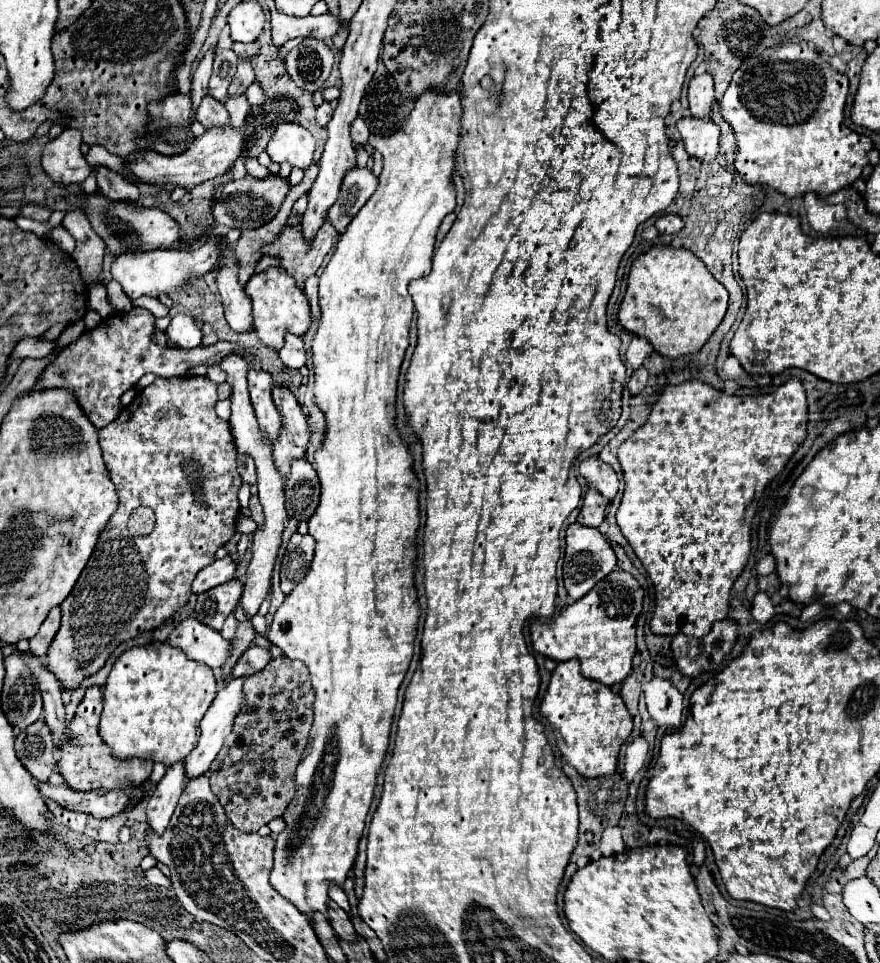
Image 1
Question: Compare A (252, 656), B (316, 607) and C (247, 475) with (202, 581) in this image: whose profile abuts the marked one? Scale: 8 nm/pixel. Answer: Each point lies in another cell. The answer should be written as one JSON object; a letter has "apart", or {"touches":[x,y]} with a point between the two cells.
{"A":"apart","B":"apart","C":"apart"}

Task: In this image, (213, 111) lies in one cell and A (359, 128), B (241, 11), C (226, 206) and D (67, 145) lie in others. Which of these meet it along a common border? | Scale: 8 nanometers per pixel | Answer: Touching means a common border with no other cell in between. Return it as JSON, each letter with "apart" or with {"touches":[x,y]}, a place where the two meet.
{"A":"apart","B":"apart","C":"apart","D":"apart"}

